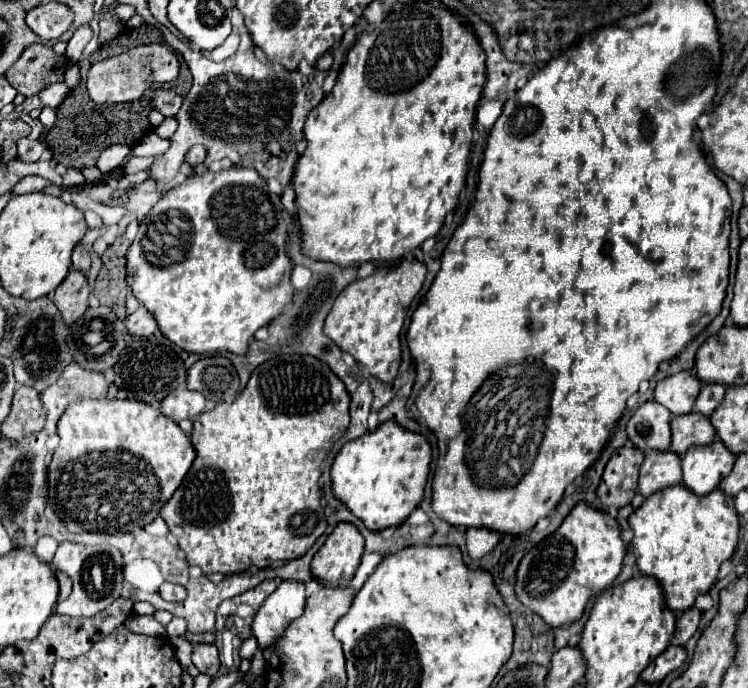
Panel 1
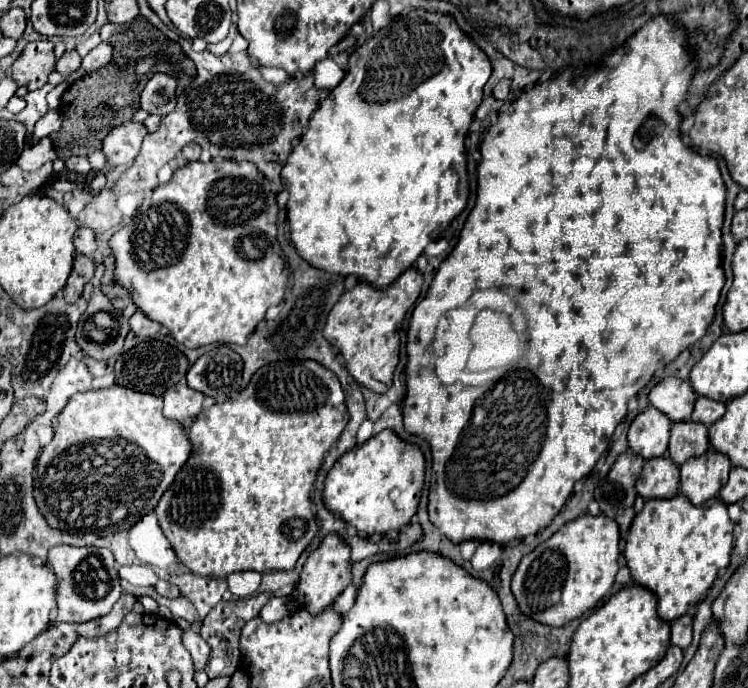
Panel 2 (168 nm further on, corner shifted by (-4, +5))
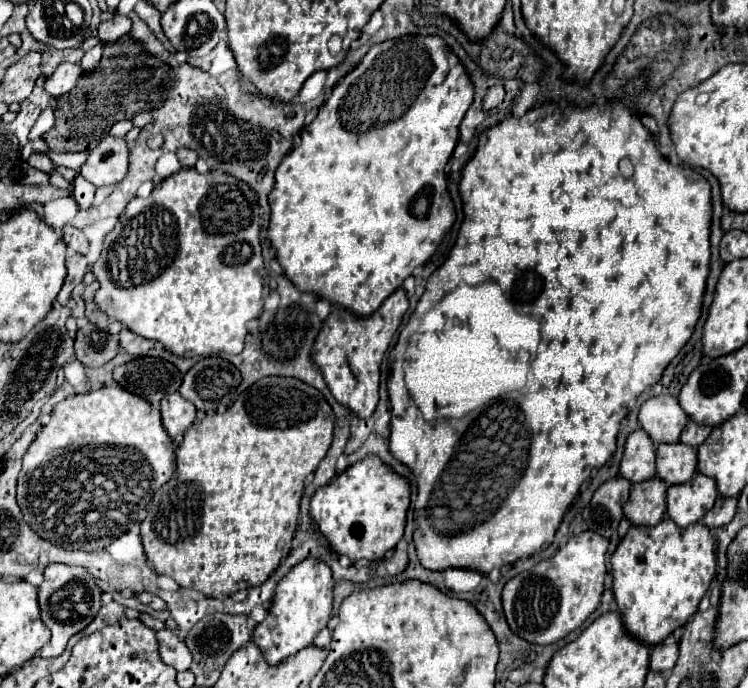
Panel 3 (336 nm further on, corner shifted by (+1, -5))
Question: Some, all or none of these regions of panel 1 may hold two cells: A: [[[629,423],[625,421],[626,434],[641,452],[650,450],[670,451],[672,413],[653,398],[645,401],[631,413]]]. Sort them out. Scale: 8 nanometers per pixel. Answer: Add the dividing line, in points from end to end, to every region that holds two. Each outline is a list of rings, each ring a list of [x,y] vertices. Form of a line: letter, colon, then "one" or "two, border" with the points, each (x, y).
A: one

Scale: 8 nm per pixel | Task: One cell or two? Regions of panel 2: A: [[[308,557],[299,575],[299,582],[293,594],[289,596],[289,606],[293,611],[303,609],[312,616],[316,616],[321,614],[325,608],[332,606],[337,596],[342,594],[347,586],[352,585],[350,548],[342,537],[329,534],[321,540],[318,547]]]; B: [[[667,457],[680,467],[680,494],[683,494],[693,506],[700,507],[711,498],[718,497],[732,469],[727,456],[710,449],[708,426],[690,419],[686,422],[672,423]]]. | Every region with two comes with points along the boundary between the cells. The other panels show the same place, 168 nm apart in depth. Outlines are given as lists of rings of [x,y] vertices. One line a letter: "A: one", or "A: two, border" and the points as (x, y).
A: one
B: two, border (710, 449), (696, 457), (689, 457), (680, 467)

